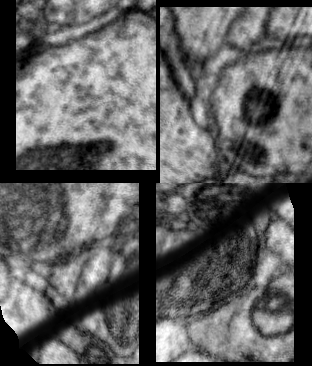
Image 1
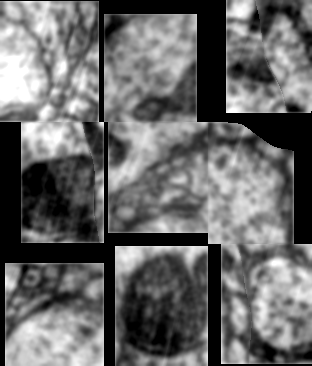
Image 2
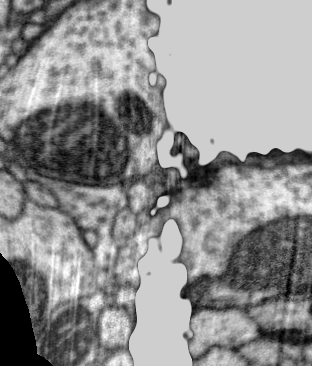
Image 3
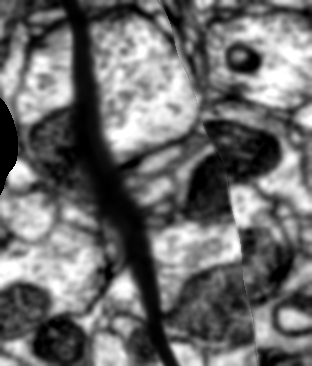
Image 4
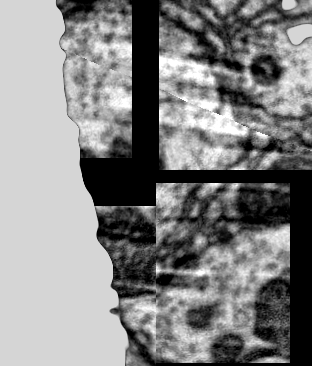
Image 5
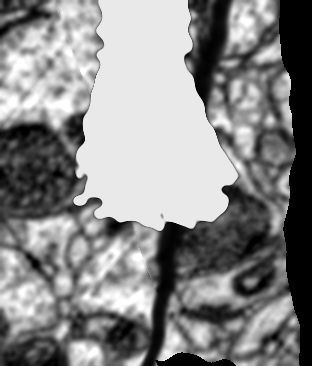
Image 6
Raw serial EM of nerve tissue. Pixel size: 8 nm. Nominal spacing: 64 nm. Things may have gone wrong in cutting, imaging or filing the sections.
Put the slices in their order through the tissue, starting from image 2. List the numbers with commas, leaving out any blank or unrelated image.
2, 3, 6, 5, 4, 1

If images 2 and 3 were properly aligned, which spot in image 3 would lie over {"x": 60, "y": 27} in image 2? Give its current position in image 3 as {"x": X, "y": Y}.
{"x": 103, "y": 209}

